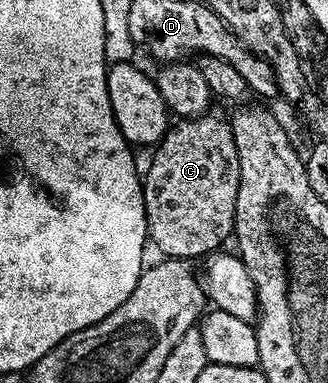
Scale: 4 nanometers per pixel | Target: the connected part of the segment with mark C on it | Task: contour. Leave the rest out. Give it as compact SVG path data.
M208 113L206 115L198 115L196 119L179 119L178 122L168 130L166 136L159 140L154 148L155 156L151 159L147 171L142 176L143 184L143 204L145 205L145 217L147 218L147 233L152 244L156 243L164 252L164 256L173 259L182 259L184 261L195 261L198 255L202 257L210 256L212 253L220 250L224 246L223 243L228 238L232 238L235 230L235 210L237 209L237 193L239 189L239 157L237 155L237 145L233 139L230 122L226 118L222 119L219 115Z

